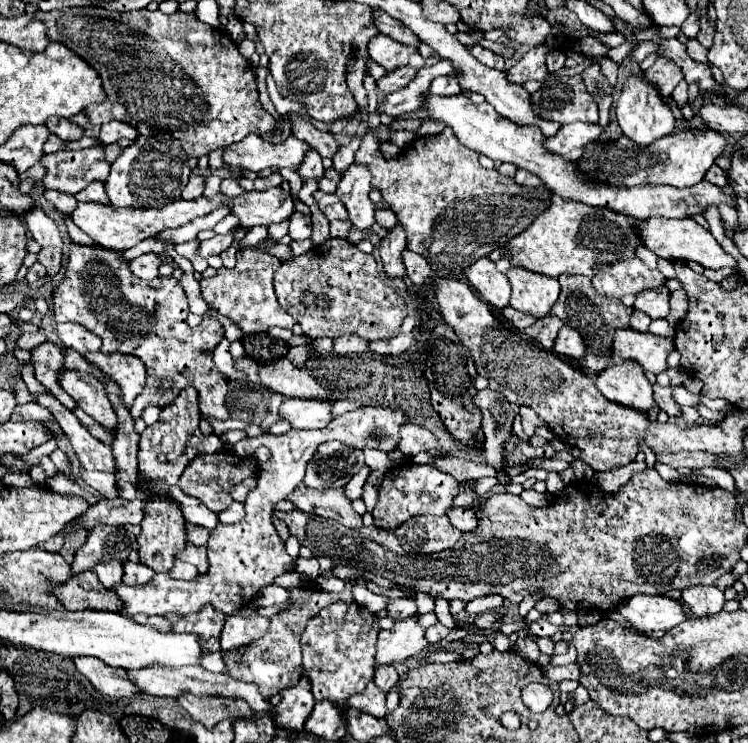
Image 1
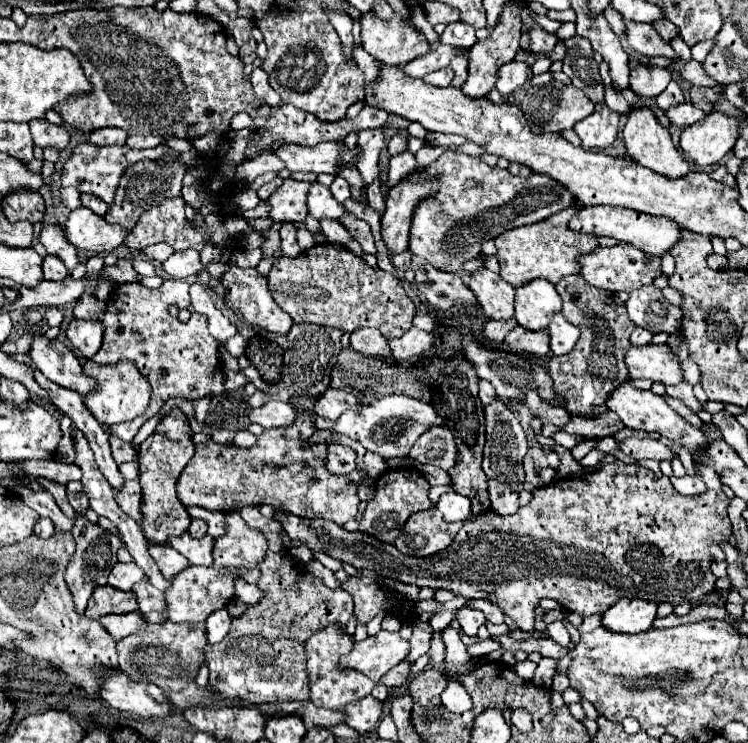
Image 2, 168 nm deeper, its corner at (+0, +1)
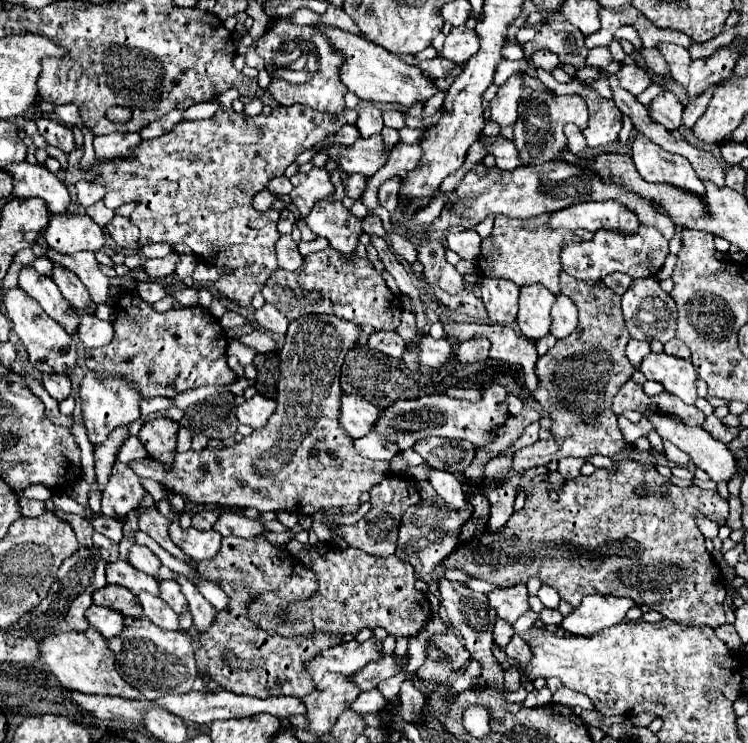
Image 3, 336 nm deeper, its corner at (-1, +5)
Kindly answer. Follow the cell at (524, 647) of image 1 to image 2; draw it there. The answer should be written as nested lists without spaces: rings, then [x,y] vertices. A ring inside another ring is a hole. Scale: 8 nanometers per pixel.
[[[615,460],[603,464],[597,472],[585,472],[573,478],[561,478],[549,486],[535,488],[533,500],[519,508],[513,516],[499,516],[493,510],[483,516],[473,516],[459,530],[451,546],[427,558],[413,558],[401,554],[393,544],[381,542],[363,532],[347,532],[335,522],[299,518],[287,512],[275,512],[289,538],[301,540],[311,552],[325,552],[355,568],[369,568],[383,578],[399,580],[403,584],[417,584],[429,588],[453,590],[463,598],[483,598],[497,604],[517,628],[532,632],[535,609],[539,600],[551,598],[567,612],[581,616],[603,614],[617,600],[633,596],[649,602],[681,604],[689,602],[691,608],[705,606],[705,596],[715,592],[715,576],[711,574],[709,546],[727,542],[731,536],[731,522],[727,516],[729,498],[723,490],[707,490],[697,496],[679,494],[671,480],[655,474],[639,464],[625,464]]]

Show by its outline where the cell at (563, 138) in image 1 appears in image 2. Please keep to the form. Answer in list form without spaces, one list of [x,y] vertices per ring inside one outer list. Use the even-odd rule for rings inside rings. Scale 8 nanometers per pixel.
[[[601,102],[601,106],[595,106],[595,112],[589,118],[585,118],[585,122],[579,122],[575,126],[575,132],[579,134],[583,148],[595,150],[611,146],[617,136],[619,118],[621,114],[609,110],[605,102]]]

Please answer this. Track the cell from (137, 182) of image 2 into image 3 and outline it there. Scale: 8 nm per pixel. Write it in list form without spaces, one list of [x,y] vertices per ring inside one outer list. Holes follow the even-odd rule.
[[[114,216],[108,226],[106,226],[108,234],[116,240],[118,246],[126,248],[126,250],[136,250],[138,248],[138,226],[134,226],[134,222],[128,216]]]

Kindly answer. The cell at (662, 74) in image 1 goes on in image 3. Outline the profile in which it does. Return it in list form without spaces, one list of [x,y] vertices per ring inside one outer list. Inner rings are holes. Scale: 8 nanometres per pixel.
[[[622,66],[618,70],[618,80],[628,92],[638,96],[652,84],[652,74],[640,66]]]

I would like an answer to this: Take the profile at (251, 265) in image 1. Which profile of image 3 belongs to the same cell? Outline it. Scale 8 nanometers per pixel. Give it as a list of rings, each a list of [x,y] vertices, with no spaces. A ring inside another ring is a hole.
[[[264,304],[260,310],[254,312],[254,318],[258,322],[260,328],[268,330],[268,332],[278,332],[278,334],[284,334],[288,330],[288,324],[286,324],[286,316],[280,314],[280,310],[274,306],[274,304]]]

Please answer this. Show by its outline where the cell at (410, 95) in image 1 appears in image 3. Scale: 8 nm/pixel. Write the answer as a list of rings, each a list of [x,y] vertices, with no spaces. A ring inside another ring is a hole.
[[[278,104],[274,106],[270,116],[260,114],[254,118],[244,118],[244,114],[236,114],[234,110],[218,108],[214,118],[210,120],[180,122],[170,132],[154,140],[142,140],[136,146],[134,156],[96,160],[94,170],[98,172],[98,176],[90,182],[102,184],[106,188],[106,206],[120,206],[138,200],[138,206],[130,214],[130,218],[140,230],[140,248],[150,242],[168,242],[170,246],[186,244],[216,268],[230,266],[234,272],[230,276],[222,276],[216,282],[216,290],[222,296],[246,306],[250,304],[254,292],[258,292],[264,286],[266,278],[278,268],[274,258],[274,242],[280,236],[276,228],[280,214],[276,210],[268,210],[264,214],[256,212],[250,206],[252,196],[266,188],[268,180],[284,174],[286,166],[290,166],[300,152],[336,134],[344,124],[356,124],[356,120],[358,112],[348,108],[338,114],[338,118],[334,118],[332,114],[318,114],[316,110],[310,110],[306,106],[286,108]]]

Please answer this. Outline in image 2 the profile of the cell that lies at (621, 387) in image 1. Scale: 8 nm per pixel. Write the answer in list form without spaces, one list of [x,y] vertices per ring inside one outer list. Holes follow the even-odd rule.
[[[625,382],[617,390],[613,390],[613,394],[607,400],[607,408],[613,410],[623,420],[625,426],[629,426],[633,430],[657,432],[657,434],[677,442],[679,446],[683,446],[693,458],[703,456],[703,452],[709,446],[709,440],[707,440],[707,436],[705,436],[705,432],[701,428],[695,428],[689,422],[685,422],[661,396],[655,396],[651,390],[639,390],[631,382]]]

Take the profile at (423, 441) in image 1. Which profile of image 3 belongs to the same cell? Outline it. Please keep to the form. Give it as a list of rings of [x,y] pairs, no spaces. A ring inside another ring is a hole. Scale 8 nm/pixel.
[[[422,438],[418,444],[414,444],[414,450],[424,458],[428,466],[452,474],[464,472],[474,458],[474,444],[466,440],[442,440],[440,446],[440,440],[436,438]]]

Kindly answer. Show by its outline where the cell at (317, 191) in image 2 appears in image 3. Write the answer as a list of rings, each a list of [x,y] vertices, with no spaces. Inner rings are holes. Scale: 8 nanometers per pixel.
[[[332,196],[316,202],[304,222],[314,234],[328,238],[330,246],[340,250],[348,260],[354,256],[358,236],[362,234],[360,218],[348,208],[342,208]]]

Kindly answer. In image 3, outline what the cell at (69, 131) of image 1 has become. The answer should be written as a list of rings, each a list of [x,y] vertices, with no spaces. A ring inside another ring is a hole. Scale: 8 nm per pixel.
[[[40,116],[40,118],[36,118],[36,126],[38,126],[38,132],[46,138],[46,142],[50,146],[56,146],[66,154],[70,154],[74,150],[72,130],[66,128],[62,122],[52,120],[48,116]]]

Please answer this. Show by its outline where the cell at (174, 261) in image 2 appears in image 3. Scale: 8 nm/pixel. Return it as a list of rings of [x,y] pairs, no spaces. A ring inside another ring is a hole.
[[[172,250],[168,256],[164,258],[156,258],[156,260],[146,260],[144,262],[144,270],[152,276],[152,278],[168,278],[174,274],[176,264],[180,262],[180,252]]]

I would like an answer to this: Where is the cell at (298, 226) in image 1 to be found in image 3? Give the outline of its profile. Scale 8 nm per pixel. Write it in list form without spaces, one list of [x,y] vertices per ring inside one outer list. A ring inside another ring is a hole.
[[[282,234],[276,242],[276,258],[278,266],[284,270],[296,270],[302,264],[302,254],[298,252],[298,244],[290,234]]]

